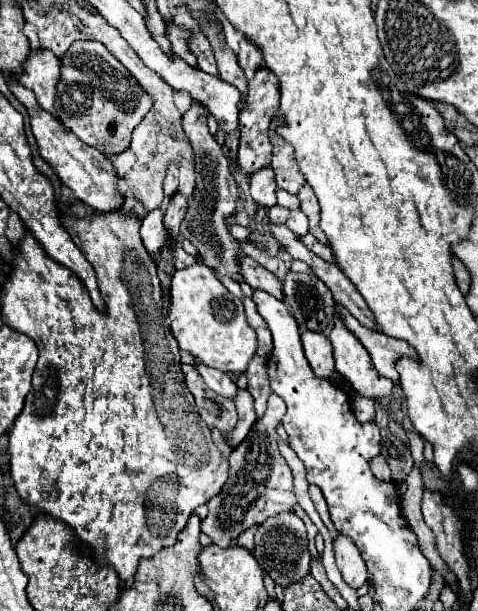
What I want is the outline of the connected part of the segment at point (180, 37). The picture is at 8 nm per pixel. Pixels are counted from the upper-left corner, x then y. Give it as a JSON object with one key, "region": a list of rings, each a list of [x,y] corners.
{"region":[[[169,22],[167,24],[167,36],[169,36],[171,44],[173,44],[173,54],[183,58],[183,62],[187,62],[189,66],[195,66],[197,60],[195,60],[195,56],[187,48],[187,40],[189,40],[191,32],[187,32],[187,30],[179,28],[179,26],[175,26],[173,22]]]}

